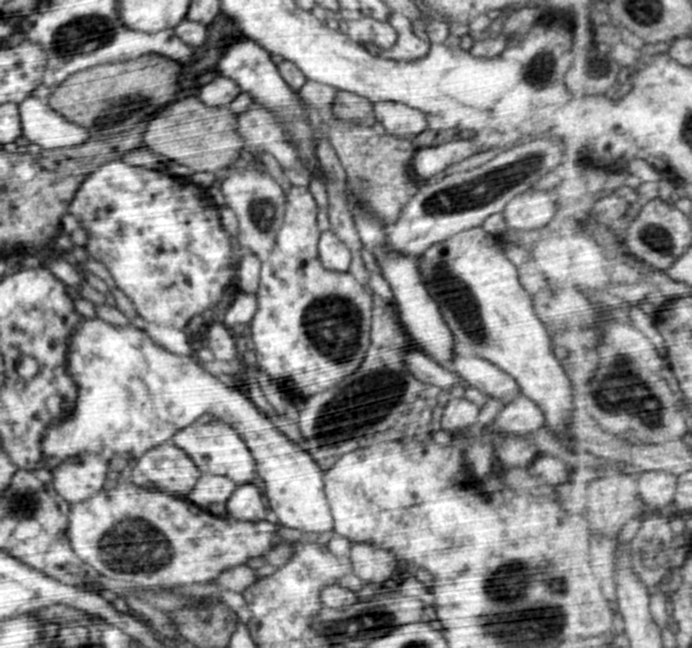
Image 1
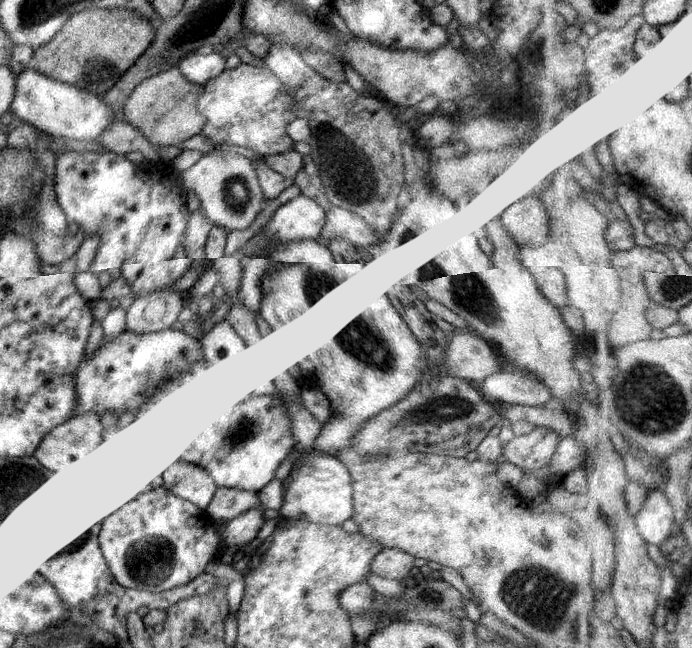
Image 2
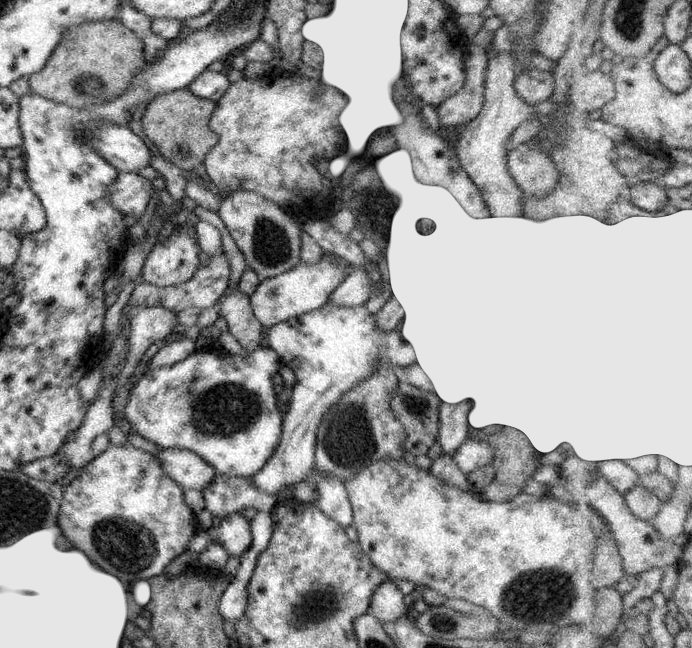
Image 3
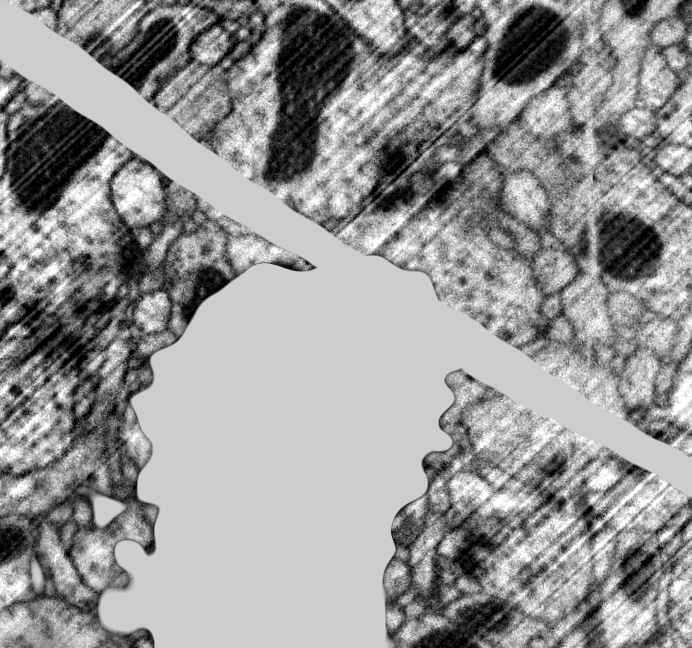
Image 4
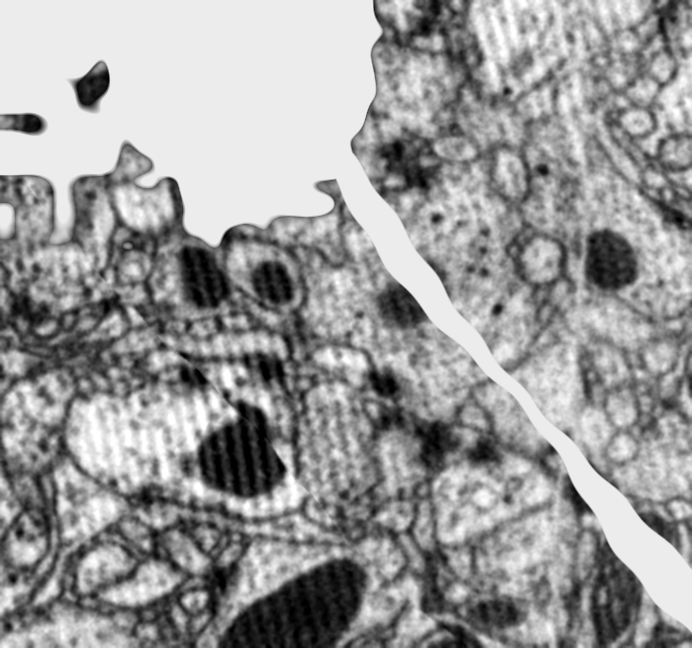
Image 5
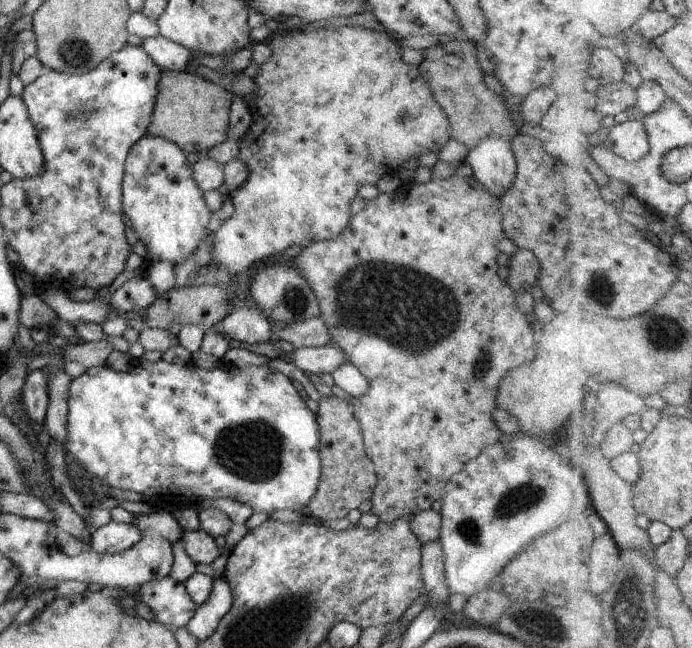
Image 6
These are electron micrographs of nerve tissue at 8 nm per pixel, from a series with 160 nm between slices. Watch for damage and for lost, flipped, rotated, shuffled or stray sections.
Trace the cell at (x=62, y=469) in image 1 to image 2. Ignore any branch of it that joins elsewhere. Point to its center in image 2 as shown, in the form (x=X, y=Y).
(x=67, y=447)

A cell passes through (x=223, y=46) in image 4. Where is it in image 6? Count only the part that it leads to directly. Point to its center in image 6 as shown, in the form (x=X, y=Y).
(x=168, y=56)

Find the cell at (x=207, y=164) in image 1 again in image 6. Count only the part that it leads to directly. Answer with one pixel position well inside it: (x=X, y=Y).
(x=192, y=112)

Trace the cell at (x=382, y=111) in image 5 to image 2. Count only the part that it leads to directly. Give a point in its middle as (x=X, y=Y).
(x=246, y=108)

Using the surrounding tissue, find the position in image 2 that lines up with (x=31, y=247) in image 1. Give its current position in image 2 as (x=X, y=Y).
(x=1, y=251)

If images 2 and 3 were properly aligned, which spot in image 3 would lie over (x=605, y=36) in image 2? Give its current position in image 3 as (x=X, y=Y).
(x=633, y=53)

